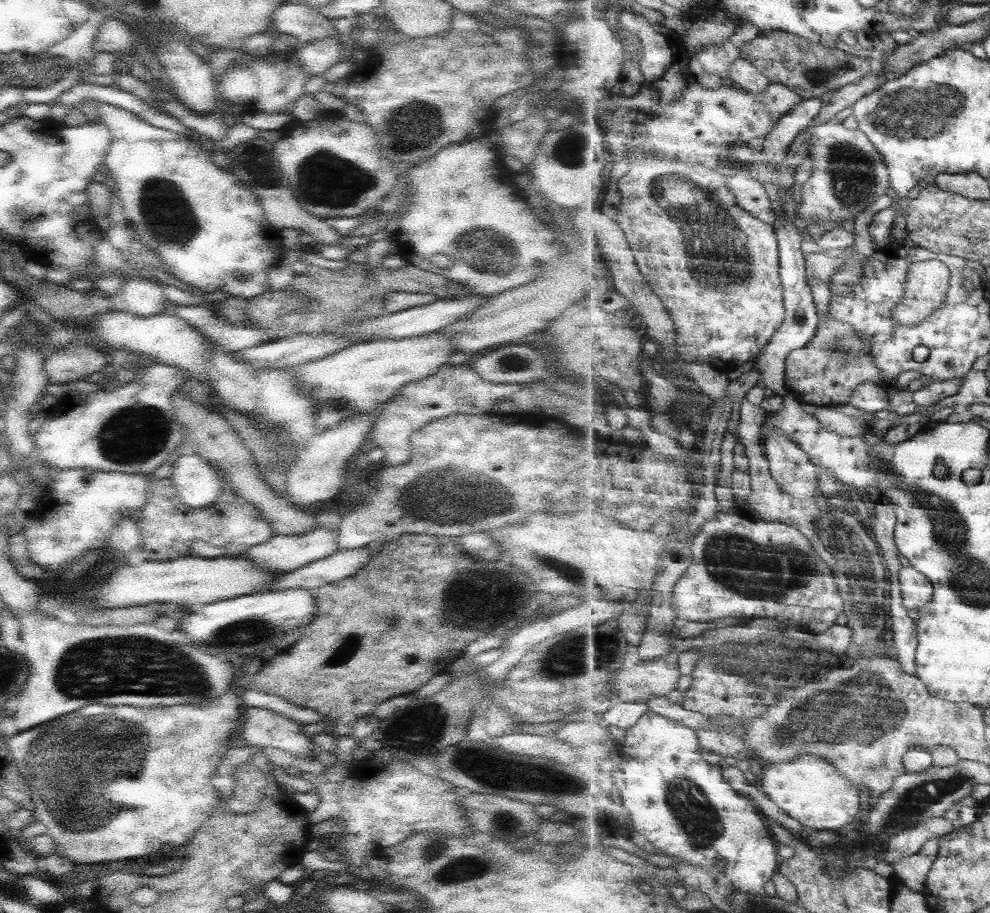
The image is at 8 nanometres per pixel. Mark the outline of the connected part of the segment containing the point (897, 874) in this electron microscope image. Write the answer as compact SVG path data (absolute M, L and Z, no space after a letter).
M941 838L932 839L917 855L898 860L893 866L893 877L901 884L920 892L927 885L933 863L938 858Z

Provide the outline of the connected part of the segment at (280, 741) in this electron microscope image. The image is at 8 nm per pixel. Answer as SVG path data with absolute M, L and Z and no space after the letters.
M248 708L244 714L245 721L241 725L241 738L245 741L245 744L258 746L259 748L261 746L271 746L285 750L295 756L314 758L313 751L311 751L311 739L303 734L303 724L300 722L295 722L295 720L291 720L286 716L275 714L263 708Z

